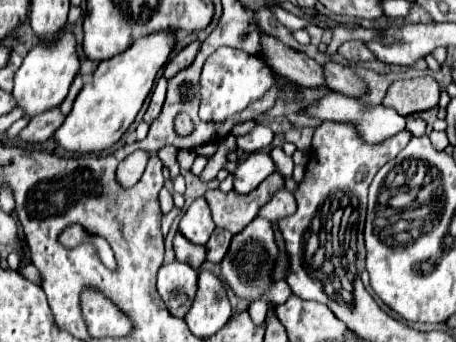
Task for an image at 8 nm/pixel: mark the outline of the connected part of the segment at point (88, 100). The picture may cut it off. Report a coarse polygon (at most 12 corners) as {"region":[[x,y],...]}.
{"region":[[174,31],[102,61],[54,139],[112,147],[174,51]]}

